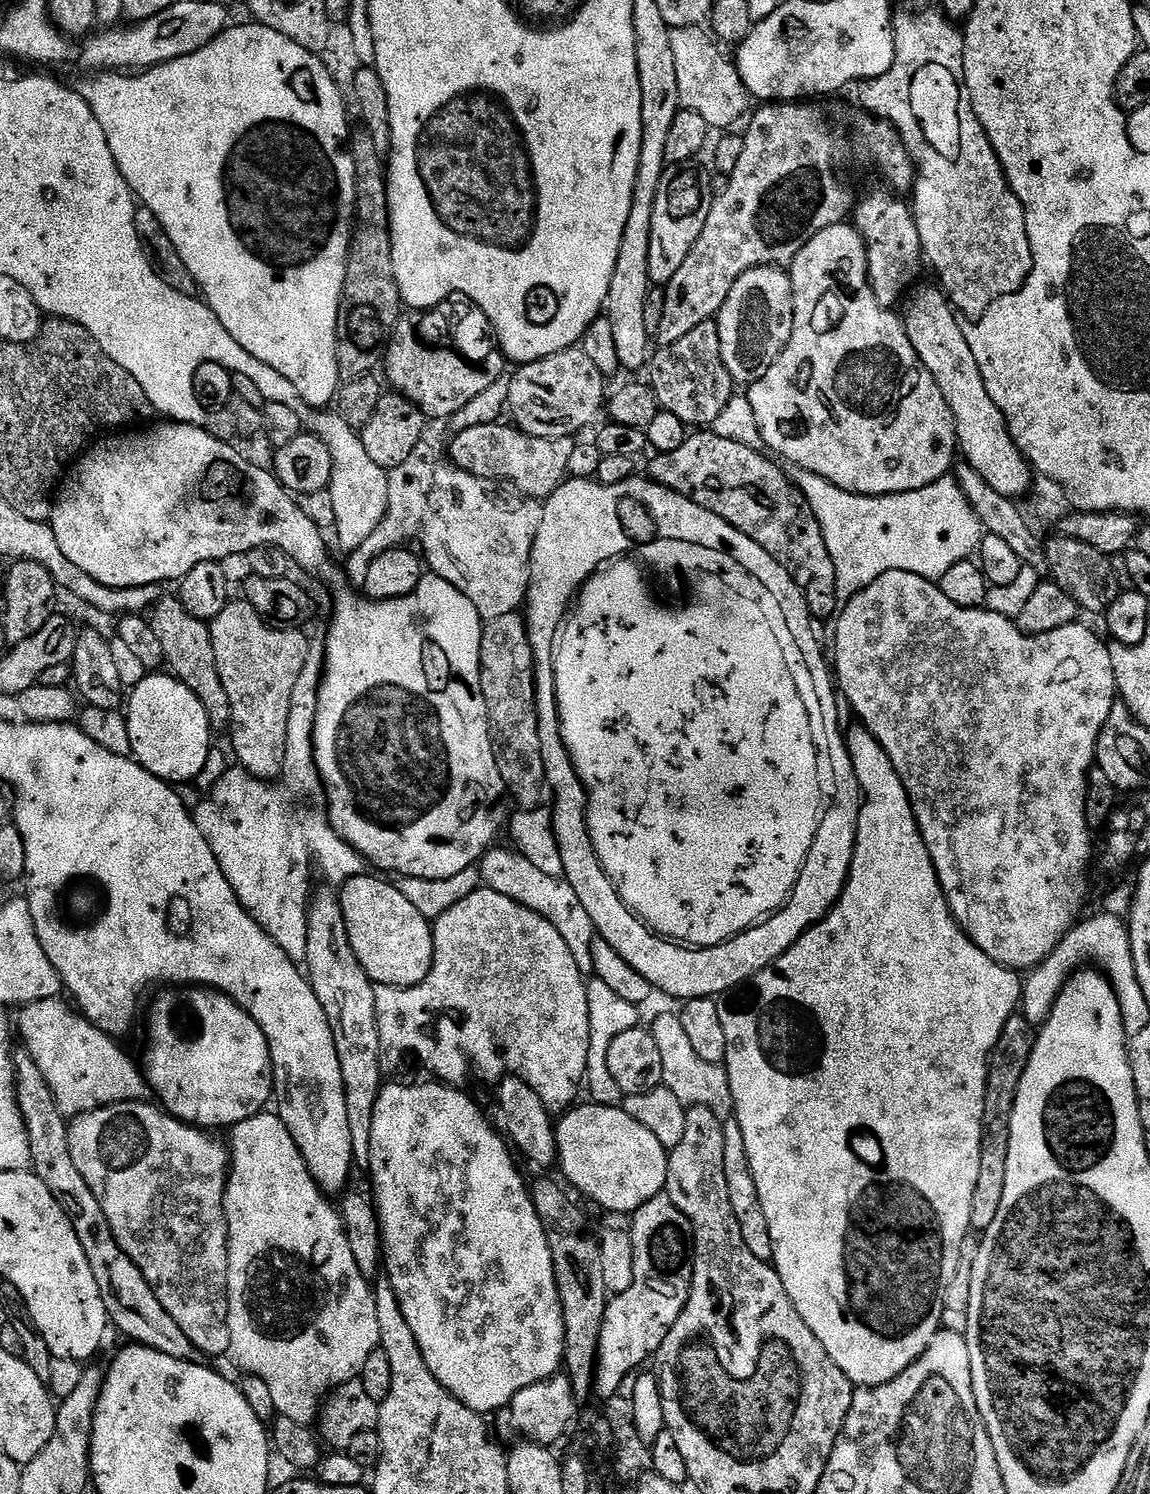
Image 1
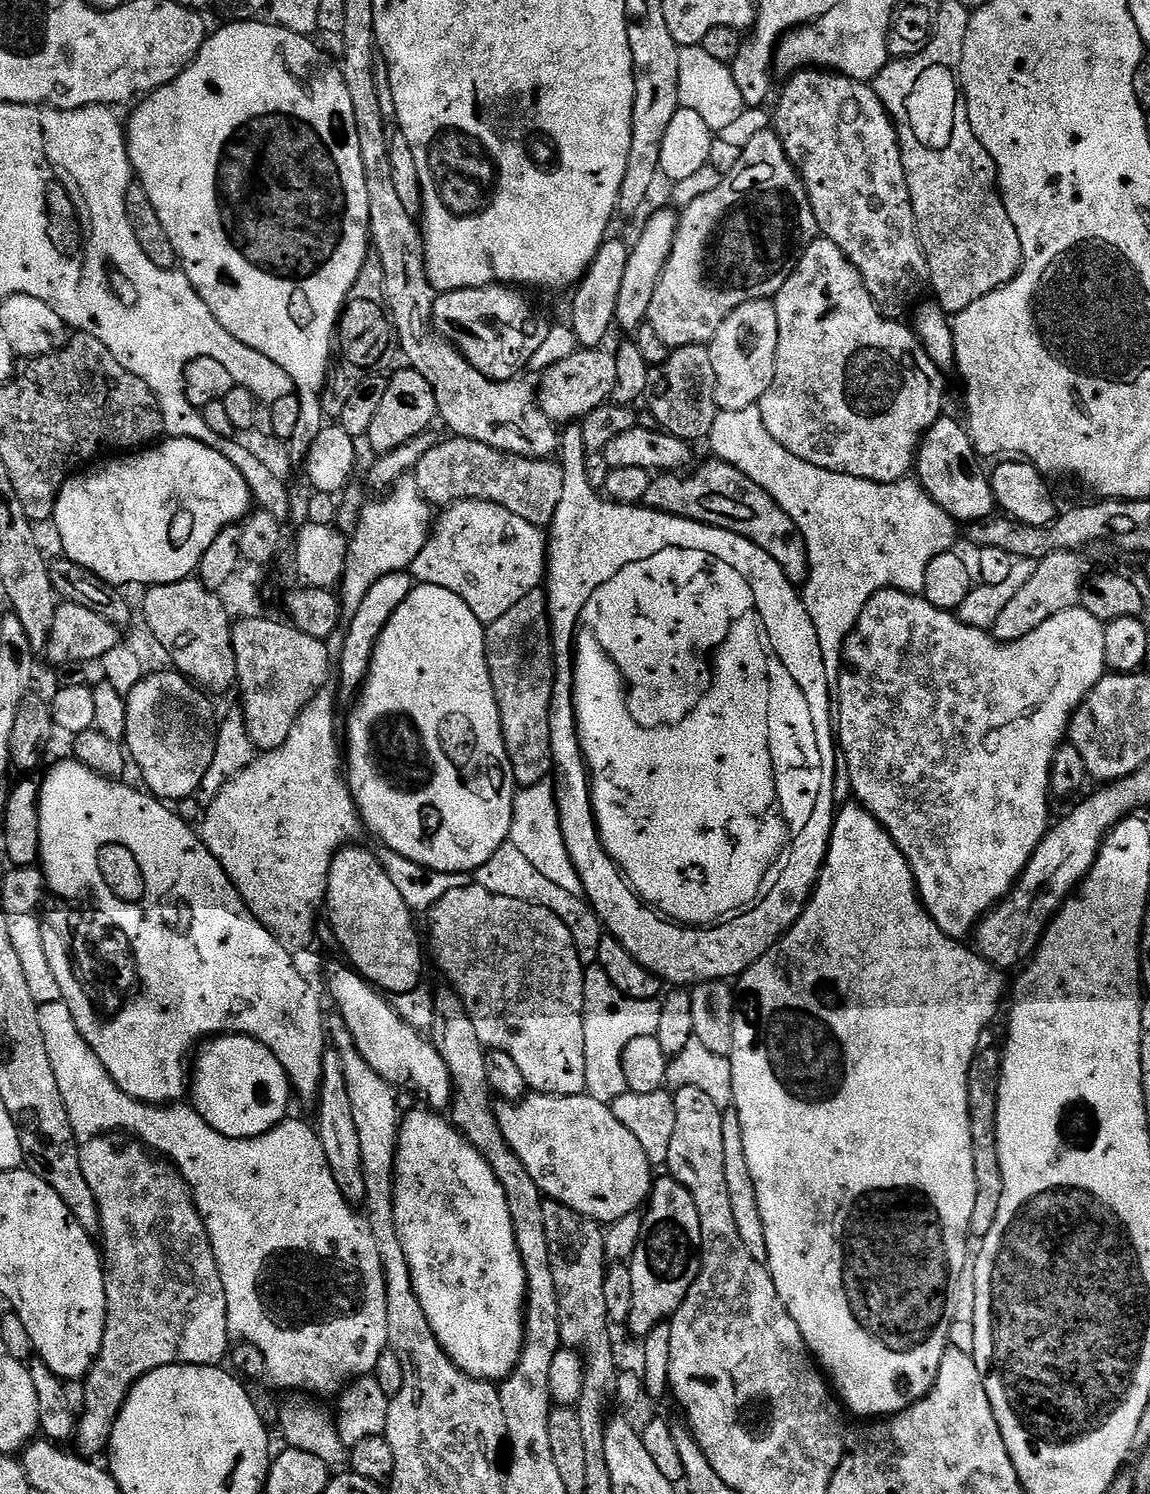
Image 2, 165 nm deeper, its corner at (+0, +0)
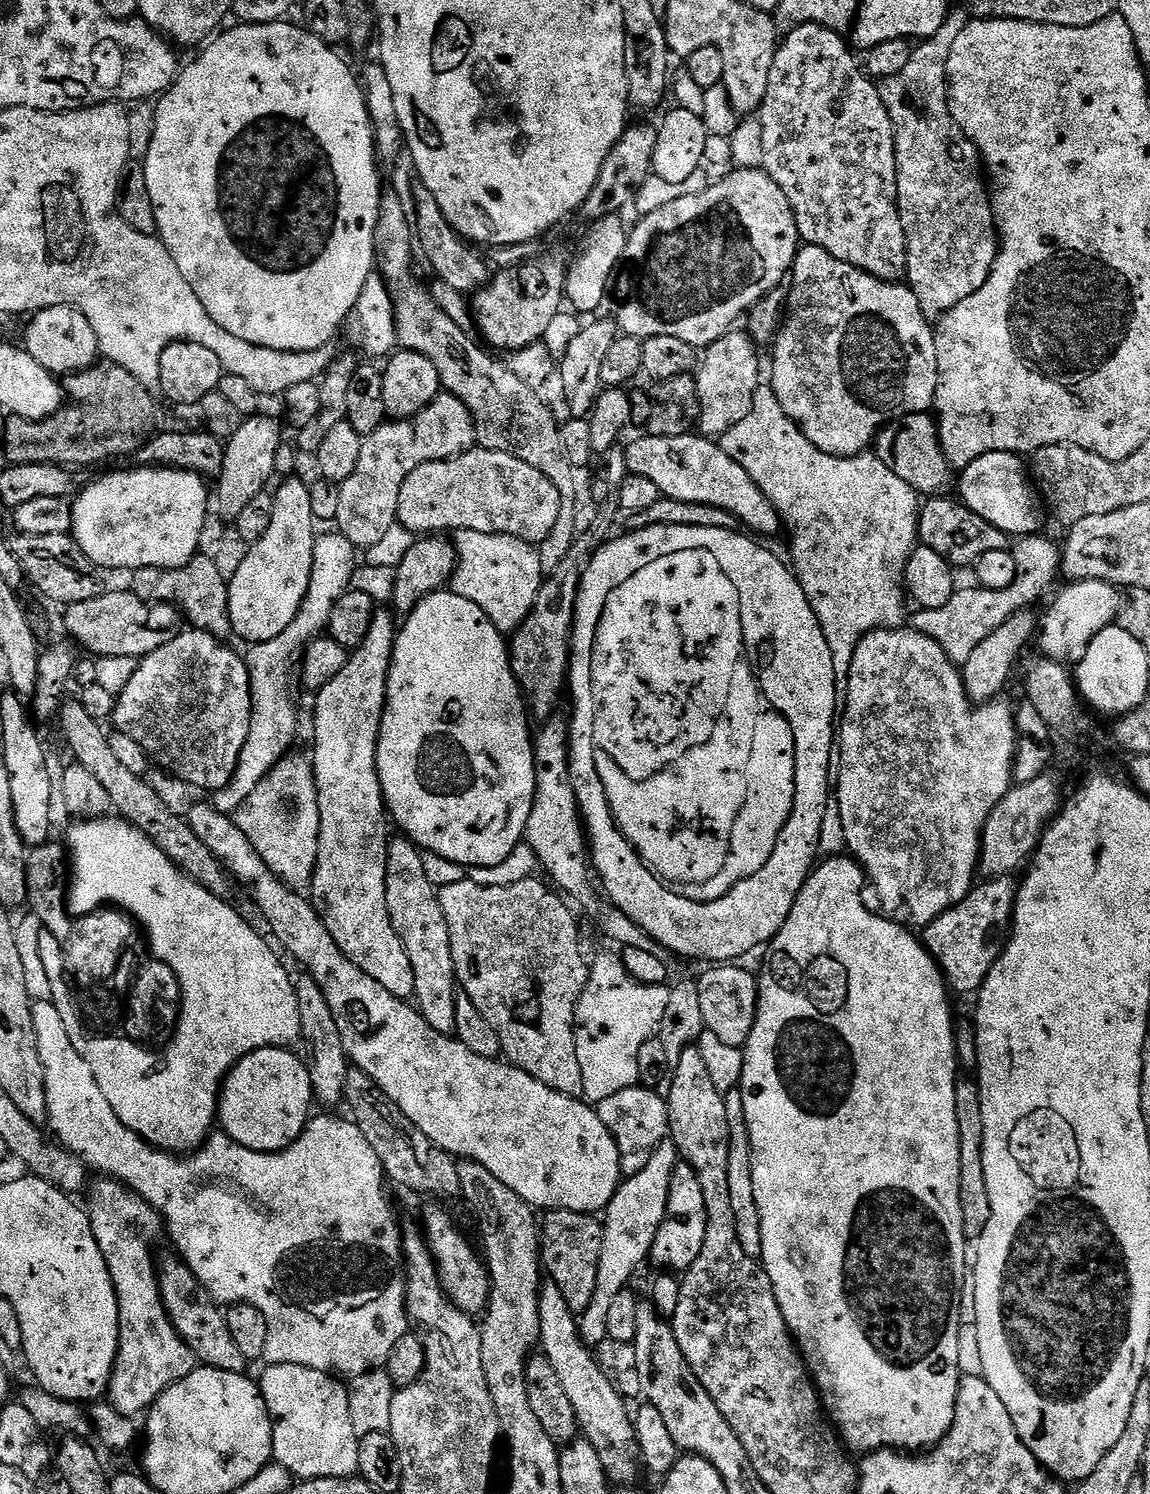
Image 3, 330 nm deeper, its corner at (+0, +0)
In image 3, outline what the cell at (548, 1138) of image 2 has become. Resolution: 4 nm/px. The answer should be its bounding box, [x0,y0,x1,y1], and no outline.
[186,802,622,1214]

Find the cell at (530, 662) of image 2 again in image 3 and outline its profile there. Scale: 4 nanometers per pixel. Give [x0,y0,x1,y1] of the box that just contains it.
[510,527,605,722]

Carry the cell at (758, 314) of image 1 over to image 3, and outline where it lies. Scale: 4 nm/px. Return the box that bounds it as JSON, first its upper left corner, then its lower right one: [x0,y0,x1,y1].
[695,330,762,438]

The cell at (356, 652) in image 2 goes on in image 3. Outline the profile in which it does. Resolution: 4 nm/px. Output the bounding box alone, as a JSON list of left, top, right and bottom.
[310,611,416,1000]

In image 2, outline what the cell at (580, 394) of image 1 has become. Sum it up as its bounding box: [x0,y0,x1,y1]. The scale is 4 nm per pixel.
[538,347,618,426]

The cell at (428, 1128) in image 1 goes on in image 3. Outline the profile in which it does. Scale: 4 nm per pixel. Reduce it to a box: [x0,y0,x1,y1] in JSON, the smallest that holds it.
[423,1208,492,1313]

